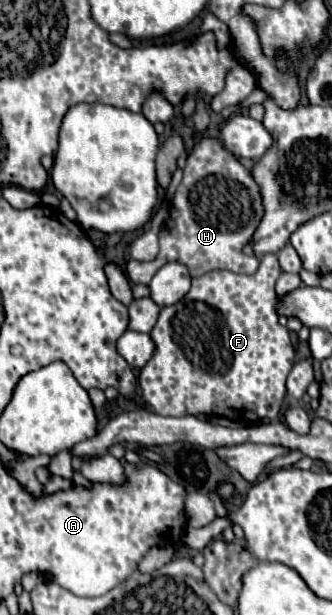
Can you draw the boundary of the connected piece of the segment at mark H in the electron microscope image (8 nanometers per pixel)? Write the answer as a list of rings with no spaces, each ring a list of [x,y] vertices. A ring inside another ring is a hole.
[[[202,137],[192,149],[182,183],[178,185],[170,205],[170,219],[166,229],[160,229],[160,253],[152,261],[128,261],[126,273],[132,283],[148,285],[152,275],[166,263],[176,261],[188,267],[192,277],[216,269],[228,269],[234,273],[254,273],[258,259],[242,253],[242,247],[250,241],[262,219],[262,199],[256,181],[248,169],[236,161],[236,157],[222,147],[218,139]]]

